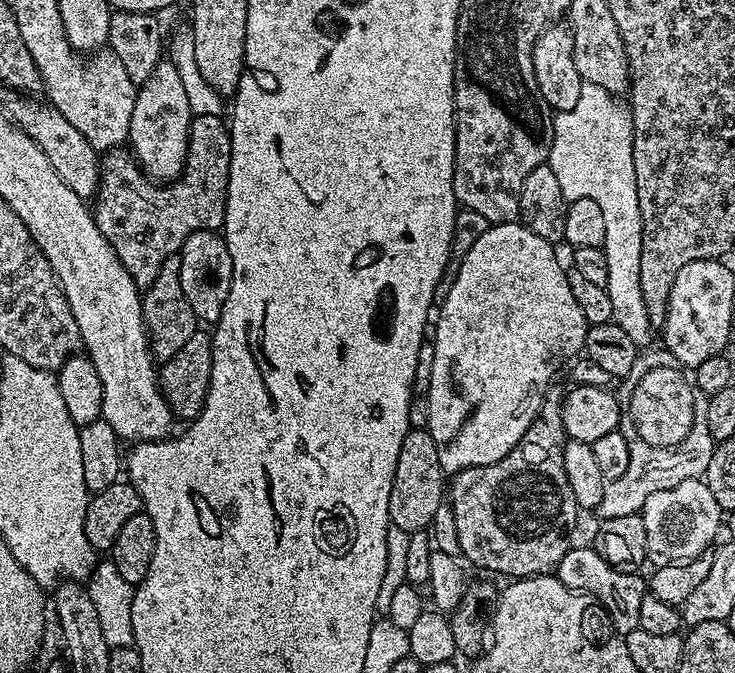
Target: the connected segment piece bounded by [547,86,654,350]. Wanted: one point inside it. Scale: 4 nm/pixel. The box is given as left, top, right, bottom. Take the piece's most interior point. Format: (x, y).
(592, 156)

